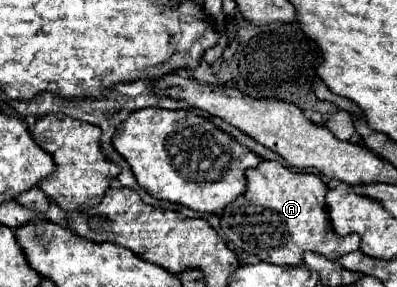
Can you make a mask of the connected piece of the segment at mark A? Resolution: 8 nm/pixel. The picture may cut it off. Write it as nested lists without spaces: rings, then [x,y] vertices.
[[[262,160],[258,166],[248,168],[246,190],[232,204],[220,212],[222,238],[234,244],[236,250],[254,254],[264,262],[276,266],[298,266],[306,250],[322,254],[328,260],[338,260],[342,254],[360,248],[360,236],[338,236],[324,210],[326,184],[316,174],[292,172],[290,168]]]

